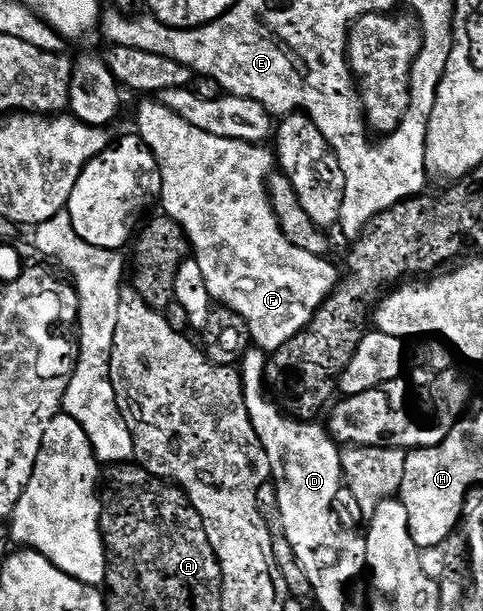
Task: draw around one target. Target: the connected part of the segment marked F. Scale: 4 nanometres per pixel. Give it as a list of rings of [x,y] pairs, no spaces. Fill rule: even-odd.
[[[143,98],[140,100],[143,101],[140,102],[139,109],[135,112],[135,124],[139,127],[136,128],[138,136],[149,146],[149,150],[153,150],[159,163],[162,211],[169,218],[173,218],[173,222],[177,222],[181,226],[181,230],[185,230],[193,259],[197,262],[197,266],[201,266],[201,275],[205,278],[205,286],[209,290],[212,301],[216,305],[230,309],[231,312],[241,314],[241,318],[245,318],[254,347],[261,348],[268,354],[276,352],[281,346],[285,346],[285,342],[289,342],[289,338],[296,336],[315,317],[319,307],[331,297],[332,292],[335,291],[335,285],[341,279],[340,269],[338,272],[330,264],[330,259],[317,254],[309,254],[309,250],[300,250],[297,246],[293,246],[293,242],[289,242],[289,238],[285,238],[285,234],[277,222],[277,214],[271,205],[271,195],[267,193],[267,181],[270,180],[271,173],[277,168],[277,156],[272,149],[270,152],[263,144],[250,144],[244,140],[217,138],[217,134],[205,134],[205,130],[197,130],[197,126],[185,122],[185,118],[181,118],[172,108],[165,106],[162,99]]]

